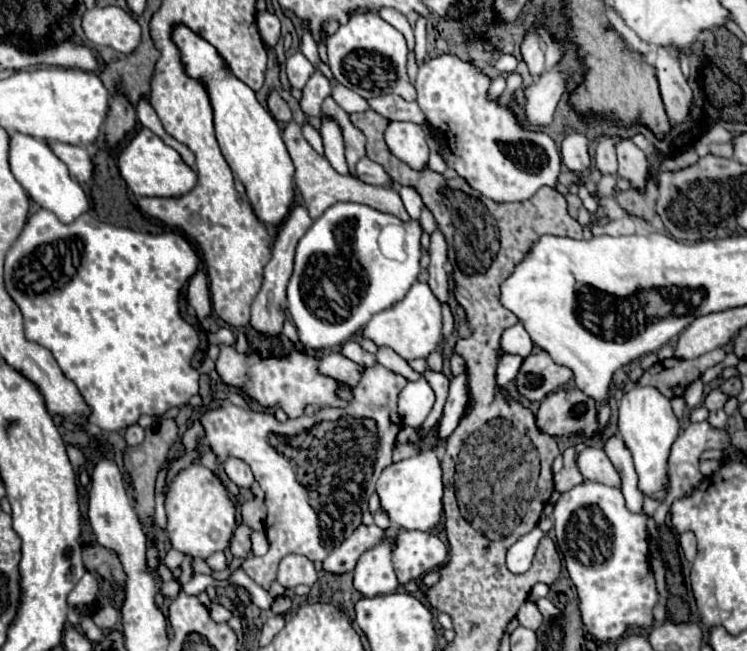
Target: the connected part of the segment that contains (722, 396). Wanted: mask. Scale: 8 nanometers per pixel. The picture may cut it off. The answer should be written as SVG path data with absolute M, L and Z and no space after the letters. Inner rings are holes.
M715 389L715 391L711 391L711 393L705 397L705 407L707 407L709 411L723 409L723 405L727 403L727 399L729 399L729 395L727 395L727 393L723 393L723 391Z

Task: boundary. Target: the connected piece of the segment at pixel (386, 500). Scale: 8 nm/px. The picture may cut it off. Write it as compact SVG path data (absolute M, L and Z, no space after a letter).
M421 451L415 457L403 459L399 463L391 463L383 469L377 481L377 495L381 501L381 509L387 517L403 527L403 529L417 529L417 531L431 531L443 513L443 483L441 483L441 465L437 459L437 451Z

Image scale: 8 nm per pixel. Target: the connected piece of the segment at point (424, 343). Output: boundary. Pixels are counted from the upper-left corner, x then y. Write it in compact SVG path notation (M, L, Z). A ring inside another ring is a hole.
M413 283L409 293L399 301L399 305L393 305L391 309L385 309L383 313L377 313L365 327L363 331L365 337L375 341L377 345L387 345L391 347L397 355L403 359L419 359L419 357L429 357L439 343L445 339L443 337L443 317L441 317L441 303L433 295L427 283Z

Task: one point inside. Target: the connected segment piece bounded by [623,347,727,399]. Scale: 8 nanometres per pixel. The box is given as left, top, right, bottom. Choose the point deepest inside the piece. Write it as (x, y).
(672, 376)

